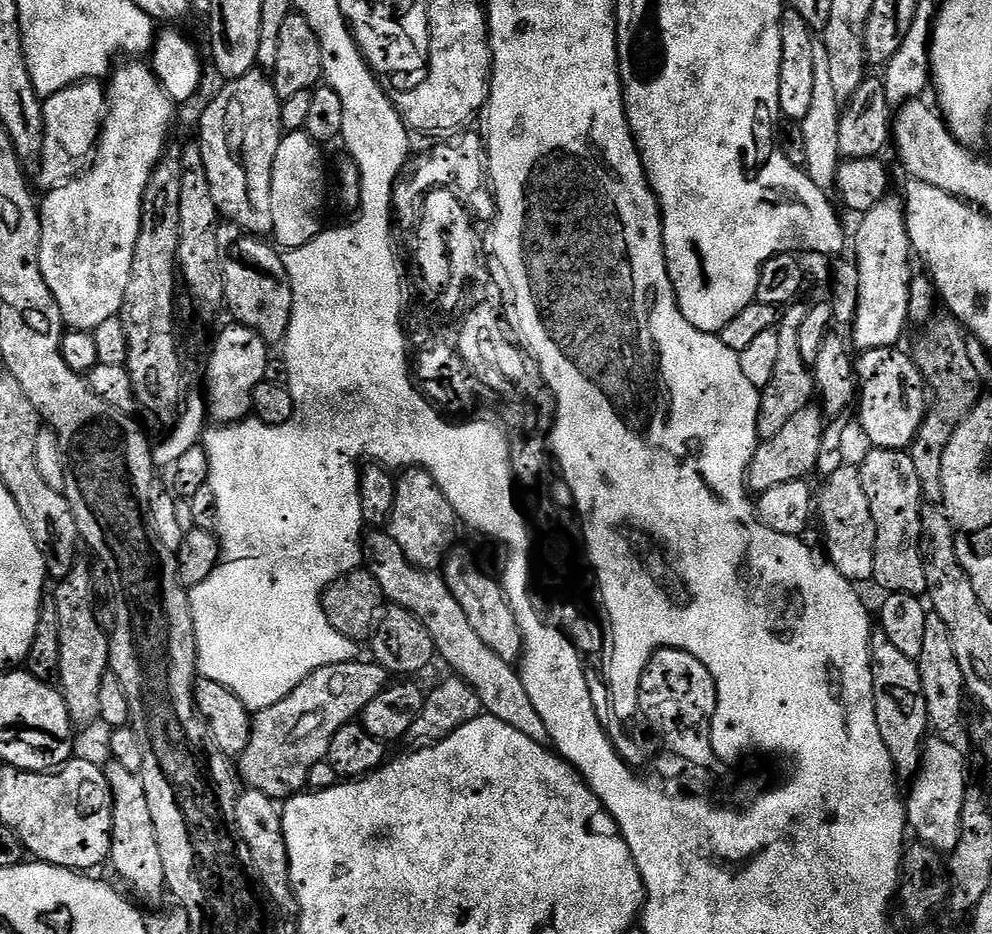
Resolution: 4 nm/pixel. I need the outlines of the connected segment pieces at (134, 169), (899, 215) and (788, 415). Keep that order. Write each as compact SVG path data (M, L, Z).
M128 63L132 64L124 64L121 68L119 65L107 81L104 123L100 125L100 138L87 169L51 189L45 195L48 197L44 204L42 200L38 208L42 278L58 302L65 325L81 332L91 333L102 326L102 322L120 315L120 307L126 298L126 286L130 286L130 270L134 266L134 250L138 246L146 186L170 143L168 135L172 132L172 123L178 111L176 101L166 94L156 73L147 63Z
M895 194L884 196L869 212L859 217L860 225L856 228L856 256L854 263L858 266L858 314L850 325L851 343L857 344L860 352L869 352L876 348L895 348L904 336L904 327L909 327L907 307L910 306L910 288L914 269L914 253L908 237L908 217L906 204Z
M793 302L783 309L778 320L778 327L774 332L776 342L776 361L774 370L770 374L767 384L763 385L760 394L760 413L758 414L758 437L767 441L781 433L783 429L798 414L810 408L814 397L817 395L816 380L813 369L802 358L802 350L798 346L798 330L802 330L802 321L806 319L809 305L807 303Z

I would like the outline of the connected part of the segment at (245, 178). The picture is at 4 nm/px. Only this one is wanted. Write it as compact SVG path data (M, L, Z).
M260 70L242 74L236 80L229 80L225 88L209 102L200 116L200 137L202 162L206 166L206 178L210 178L210 194L214 198L217 213L225 221L239 226L245 233L264 238L272 231L272 171L274 154L278 154L282 129L280 127L281 98L272 85L271 75Z

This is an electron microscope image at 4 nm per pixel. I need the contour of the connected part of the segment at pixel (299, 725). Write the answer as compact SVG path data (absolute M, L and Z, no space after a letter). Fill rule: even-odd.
M347 659L340 664L327 664L314 670L314 674L310 674L295 690L286 694L282 702L274 702L274 706L255 713L252 737L246 750L238 758L238 776L241 781L245 780L243 783L247 787L257 788L262 794L273 796L277 802L283 802L289 796L297 795L307 785L304 783L308 780L308 771L319 760L321 763L327 757L330 742L334 742L334 734L338 734L342 726L353 723L363 713L370 699L369 693L377 687L375 678L368 676L366 665L352 663L351 659Z

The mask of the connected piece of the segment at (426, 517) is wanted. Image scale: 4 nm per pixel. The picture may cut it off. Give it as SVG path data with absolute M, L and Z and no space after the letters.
M415 467L405 468L399 473L390 531L410 563L416 568L437 569L453 547L456 524L455 505L449 502L428 471Z

